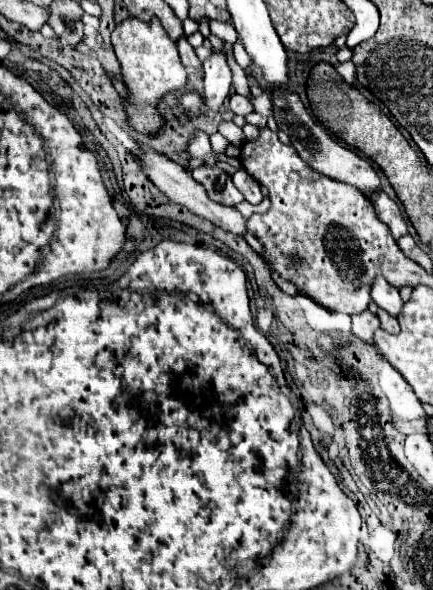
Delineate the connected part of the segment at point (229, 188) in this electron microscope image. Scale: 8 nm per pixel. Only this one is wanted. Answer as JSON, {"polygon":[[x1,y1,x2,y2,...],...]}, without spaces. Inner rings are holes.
{"polygon":[[200,166,192,172,192,176,196,182,200,182,204,186,208,198,218,204,236,206,244,200,244,196,232,184,232,178,218,166]]}

